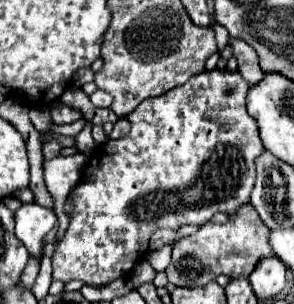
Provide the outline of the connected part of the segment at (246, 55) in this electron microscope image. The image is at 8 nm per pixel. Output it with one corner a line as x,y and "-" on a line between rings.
229,39
231,47
233,47
233,55
239,59
239,73
251,83
257,85
259,81
263,81
265,73
261,71
259,63
257,63
257,55
255,51
247,45
247,43
237,43
235,39

